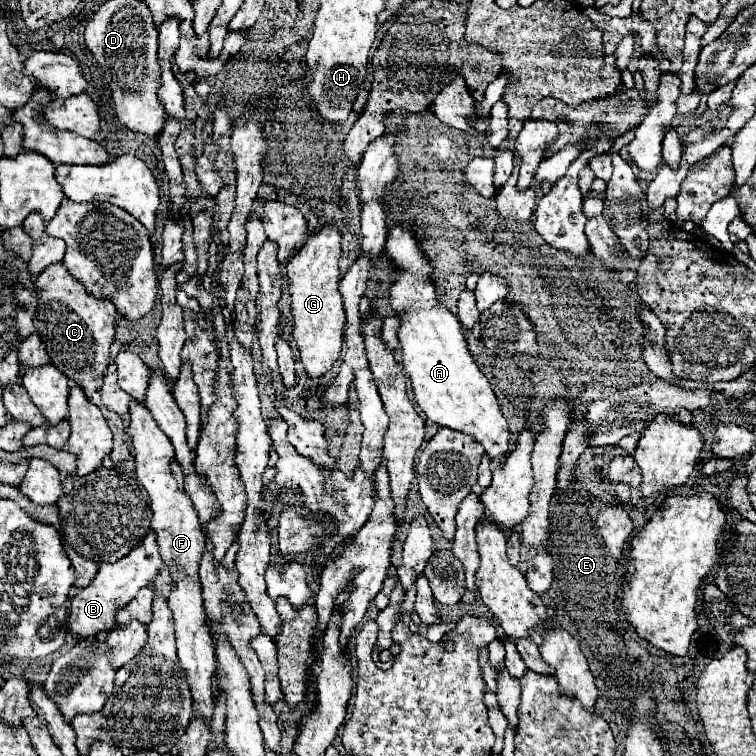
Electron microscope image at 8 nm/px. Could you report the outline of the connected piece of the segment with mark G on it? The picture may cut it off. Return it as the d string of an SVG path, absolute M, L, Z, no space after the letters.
M325 224L317 234L309 236L299 252L287 264L289 292L291 292L291 310L295 318L293 338L301 352L301 360L311 378L327 374L339 358L343 326L345 326L345 310L343 300L339 296L339 262L341 256L341 234L337 226Z

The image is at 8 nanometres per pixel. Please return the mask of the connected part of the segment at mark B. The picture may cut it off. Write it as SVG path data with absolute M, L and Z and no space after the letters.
M149 532L143 538L143 542L137 548L133 548L125 558L121 558L113 564L109 564L109 562L99 564L99 572L93 578L93 582L87 588L79 590L79 594L75 594L71 600L69 630L77 638L89 638L89 636L95 636L107 628L115 628L115 612L119 608L123 608L127 602L131 602L139 588L153 586L157 596L167 598L171 584L173 584L171 572L159 556L155 532Z

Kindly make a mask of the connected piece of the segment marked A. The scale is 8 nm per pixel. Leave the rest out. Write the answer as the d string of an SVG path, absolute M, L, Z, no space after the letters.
M397 224L389 232L387 250L389 250L393 266L397 268L397 278L395 278L395 284L391 288L389 302L395 310L395 314L401 318L401 328L399 328L401 358L403 358L403 368L409 372L413 396L415 396L419 408L425 412L425 416L431 422L473 436L479 444L485 446L485 452L487 452L487 456L491 456L491 460L503 460L509 452L507 422L501 414L501 408L499 408L497 398L489 386L489 380L481 374L481 370L477 368L477 364L473 362L473 358L467 350L467 342L461 334L461 324L459 324L457 316L451 314L447 308L443 308L435 298L435 288L429 282L429 278L431 278L429 260L425 260L423 252L419 250L419 242L415 240L415 236L407 228L403 228L401 224Z

